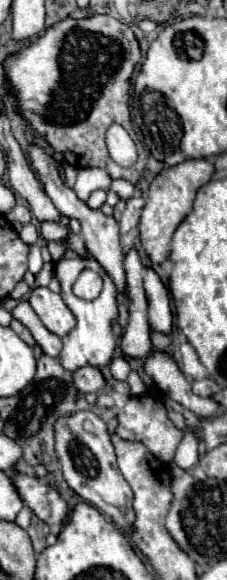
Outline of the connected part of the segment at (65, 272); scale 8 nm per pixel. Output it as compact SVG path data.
M61 259L61 261L55 263L55 275L61 281L61 297L63 297L65 305L71 309L71 313L77 319L75 329L69 335L63 337L63 351L59 355L59 361L61 361L61 365L67 371L77 371L79 367L85 367L85 365L105 367L113 359L113 351L117 347L117 337L113 333L113 323L117 321L117 315L119 315L119 311L117 311L117 289L113 285L113 281L109 279L109 275L103 273L105 287L103 287L101 295L97 299L93 299L93 301L79 299L71 291L73 283L77 281L79 273L85 267L87 267L87 261L85 259Z

